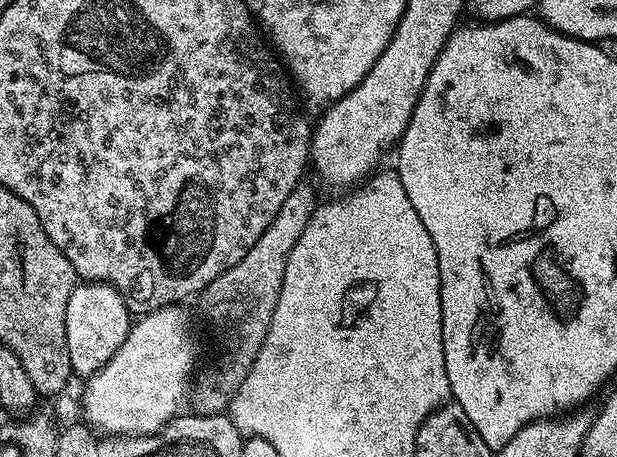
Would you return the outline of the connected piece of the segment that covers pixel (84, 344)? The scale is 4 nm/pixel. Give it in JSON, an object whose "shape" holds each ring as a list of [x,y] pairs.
{"shape":[[[98,282],[76,283],[73,294],[69,294],[69,306],[65,306],[65,346],[69,346],[69,366],[76,377],[90,378],[95,376],[121,350],[121,342],[131,332],[133,314],[125,306],[125,298],[113,286]]]}

